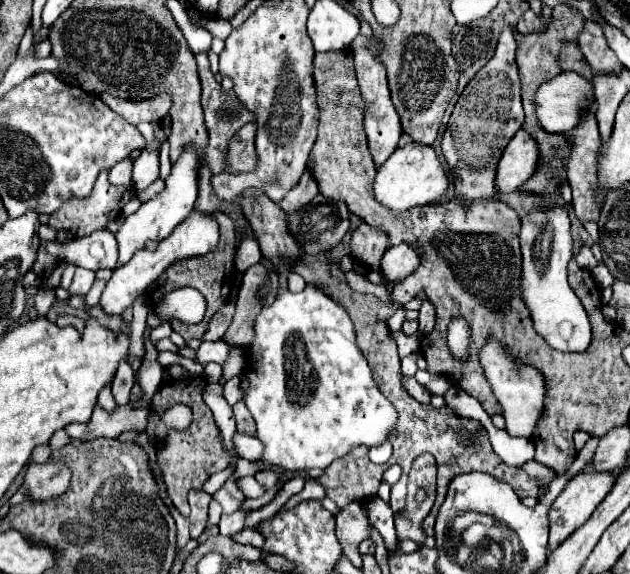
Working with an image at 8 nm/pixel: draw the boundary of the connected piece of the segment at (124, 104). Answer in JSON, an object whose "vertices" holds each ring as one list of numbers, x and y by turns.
{"vertices":[[101,93,99,97,115,113,123,115,123,119,127,119,131,125,139,125,143,121,161,121,171,107,169,95,157,95,147,101,121,101,109,93]]}

